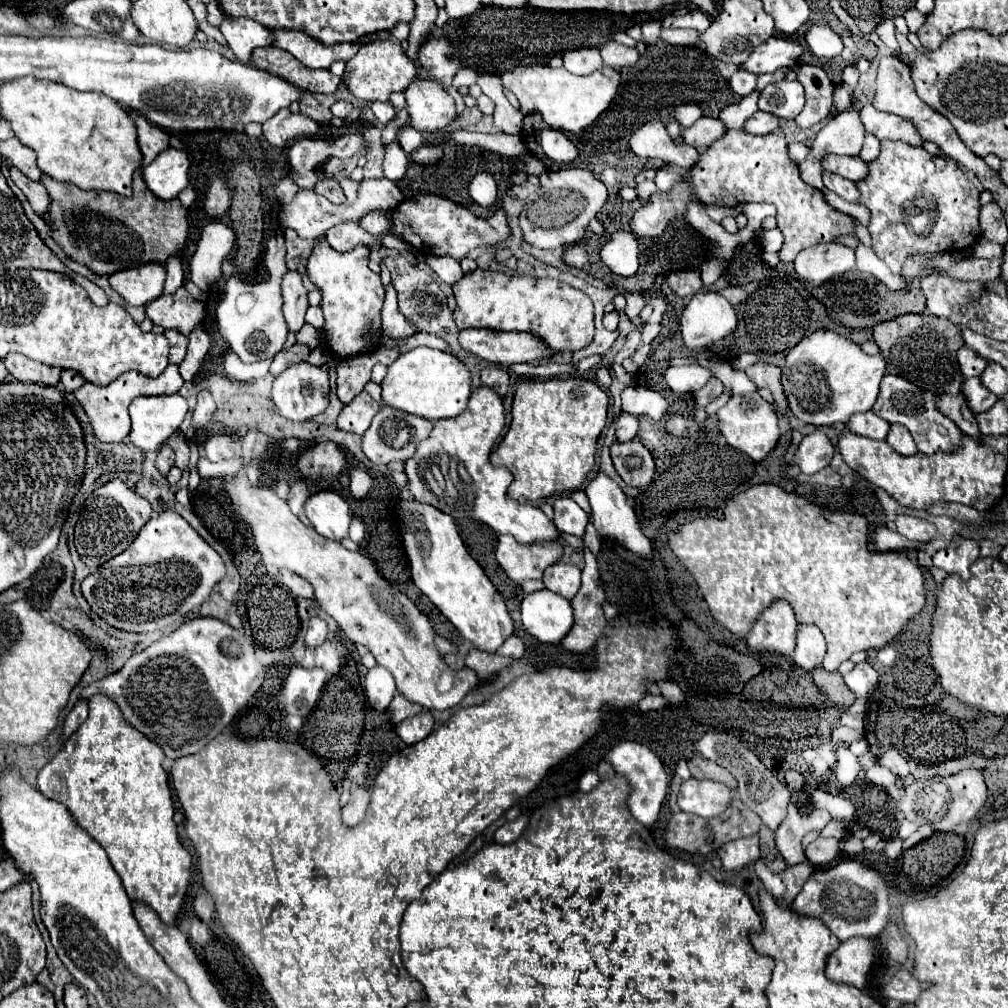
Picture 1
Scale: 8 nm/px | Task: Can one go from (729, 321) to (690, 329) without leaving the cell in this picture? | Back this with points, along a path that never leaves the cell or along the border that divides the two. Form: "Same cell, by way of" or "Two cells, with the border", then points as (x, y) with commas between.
Same cell, by way of (709, 322)

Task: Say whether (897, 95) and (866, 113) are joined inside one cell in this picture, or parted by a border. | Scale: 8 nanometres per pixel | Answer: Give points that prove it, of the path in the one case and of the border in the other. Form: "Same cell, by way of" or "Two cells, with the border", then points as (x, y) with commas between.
Two cells, with the border (871, 104), (881, 112), (897, 114), (897, 116), (912, 121), (912, 125), (916, 126), (916, 131), (920, 134), (920, 137), (928, 141)

